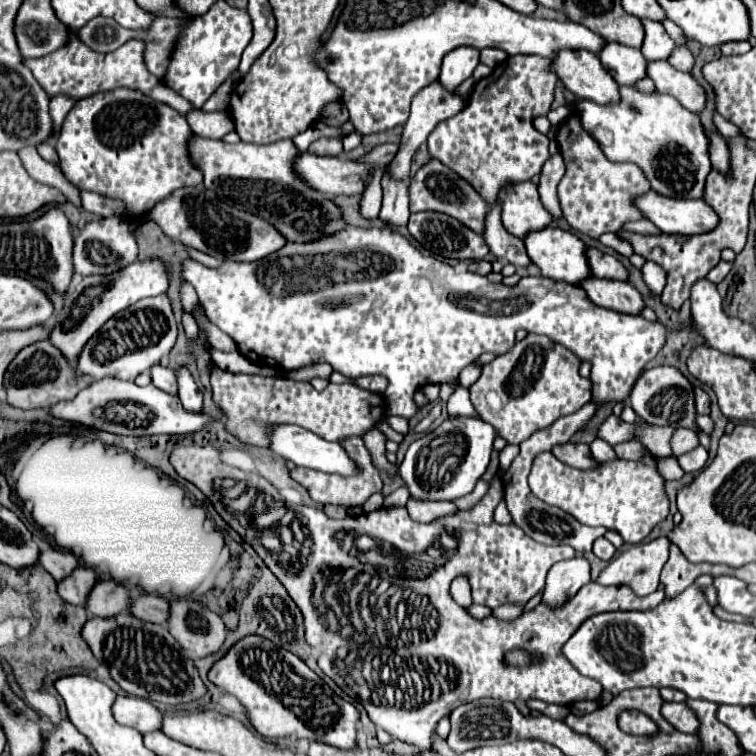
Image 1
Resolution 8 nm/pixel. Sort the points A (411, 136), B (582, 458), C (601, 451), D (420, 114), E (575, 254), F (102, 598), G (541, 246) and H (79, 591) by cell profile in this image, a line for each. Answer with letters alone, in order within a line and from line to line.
A D
B
C
E G
F
H

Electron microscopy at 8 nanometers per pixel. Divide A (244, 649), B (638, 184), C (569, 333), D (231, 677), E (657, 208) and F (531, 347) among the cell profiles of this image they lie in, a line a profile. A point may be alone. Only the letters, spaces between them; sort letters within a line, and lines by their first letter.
A D
B
C
E
F

